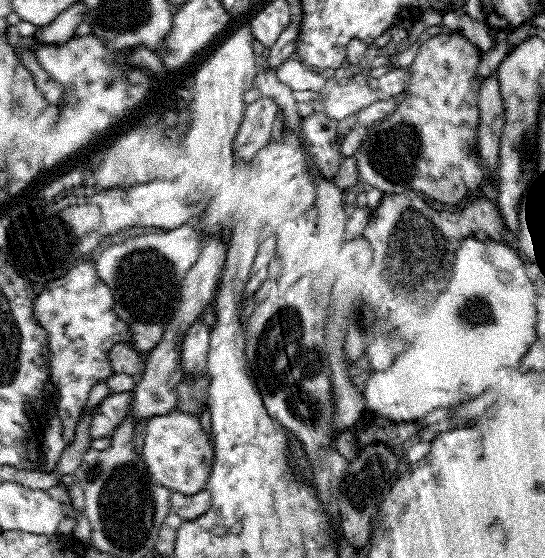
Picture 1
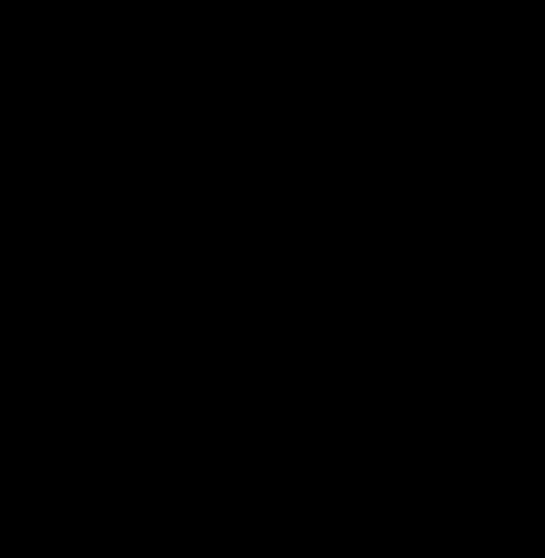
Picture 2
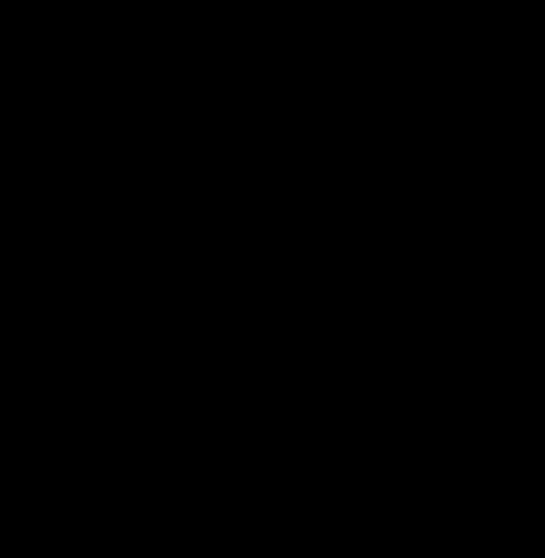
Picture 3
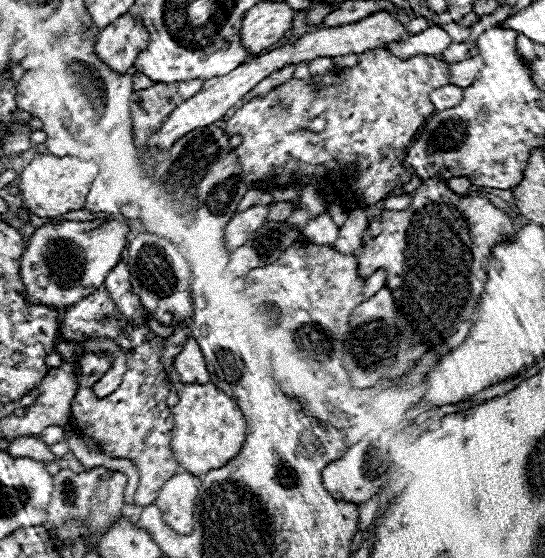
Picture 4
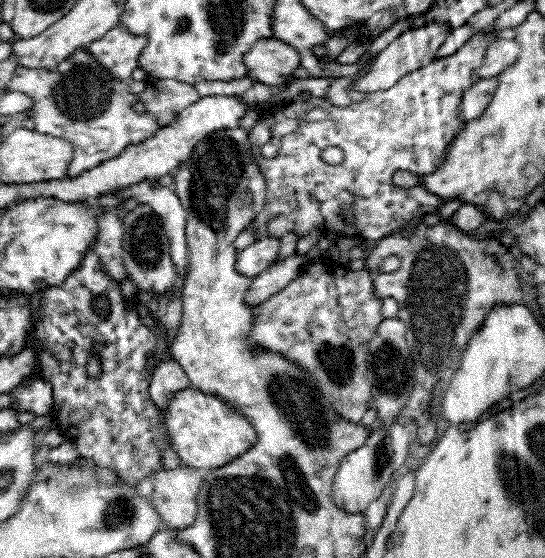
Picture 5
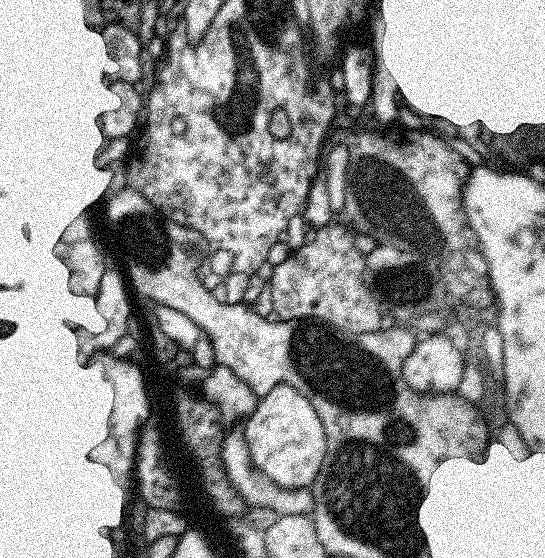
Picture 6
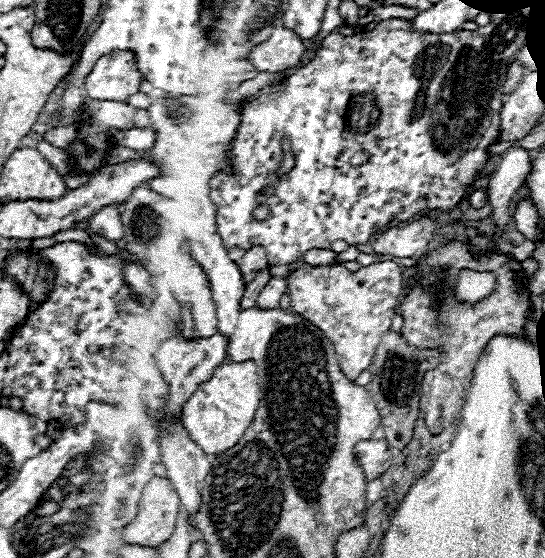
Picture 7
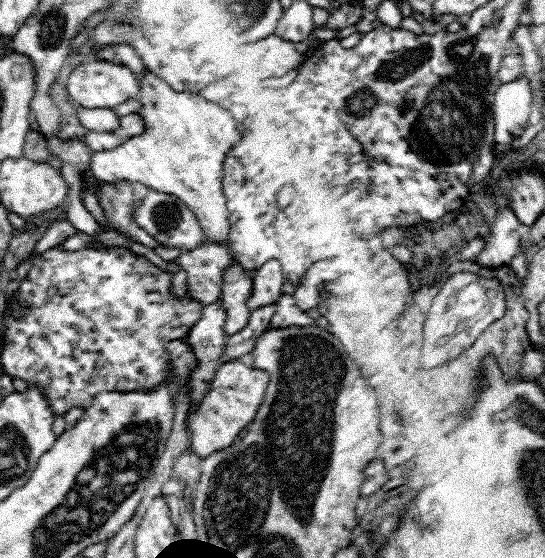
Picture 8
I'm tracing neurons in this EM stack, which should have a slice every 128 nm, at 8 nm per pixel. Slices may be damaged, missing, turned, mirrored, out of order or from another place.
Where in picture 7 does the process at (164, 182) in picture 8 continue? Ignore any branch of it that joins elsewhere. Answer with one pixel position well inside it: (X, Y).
(274, 506)

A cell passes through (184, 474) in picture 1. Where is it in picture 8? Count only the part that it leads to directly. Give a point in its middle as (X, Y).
(233, 400)

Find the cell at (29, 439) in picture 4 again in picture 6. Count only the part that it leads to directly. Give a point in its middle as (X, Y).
(160, 551)

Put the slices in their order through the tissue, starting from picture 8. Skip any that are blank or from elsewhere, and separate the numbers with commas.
8, 7, 6, 5, 4, 1

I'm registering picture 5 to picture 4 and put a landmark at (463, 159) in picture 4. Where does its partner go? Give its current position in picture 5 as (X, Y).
(468, 190)

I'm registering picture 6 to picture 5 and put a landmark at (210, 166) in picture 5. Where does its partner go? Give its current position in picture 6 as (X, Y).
(138, 247)

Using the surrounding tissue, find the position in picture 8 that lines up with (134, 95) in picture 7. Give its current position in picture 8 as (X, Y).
(138, 95)

